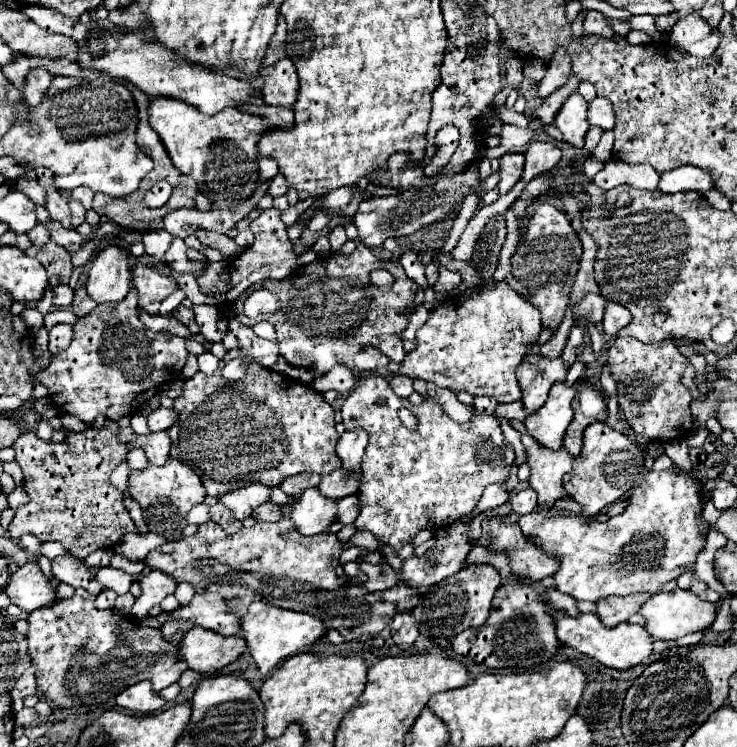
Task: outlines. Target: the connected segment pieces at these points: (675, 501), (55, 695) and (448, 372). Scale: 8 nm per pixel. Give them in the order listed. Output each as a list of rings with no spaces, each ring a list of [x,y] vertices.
[[[673,467],[657,473],[651,471],[647,479],[633,489],[631,505],[625,513],[611,517],[607,523],[597,523],[583,517],[547,517],[543,511],[533,511],[529,515],[521,515],[517,525],[527,537],[537,537],[545,549],[545,553],[559,557],[561,569],[553,575],[557,581],[557,589],[579,599],[593,601],[617,595],[633,595],[633,593],[657,593],[667,581],[677,579],[683,569],[691,569],[695,573],[697,553],[705,547],[707,535],[699,531],[701,527],[701,485],[693,477],[685,477],[677,473]]]
[[[77,589],[71,599],[61,599],[27,617],[27,641],[31,663],[37,669],[37,689],[53,707],[71,709],[101,693],[119,695],[143,679],[151,681],[155,693],[179,681],[187,663],[179,659],[177,645],[165,641],[159,629],[143,627],[111,609],[95,609],[93,601],[95,597],[85,589]]]
[[[497,283],[495,289],[483,289],[473,297],[453,297],[429,311],[427,323],[417,331],[417,349],[407,353],[401,363],[401,369],[395,373],[387,373],[385,379],[391,383],[395,375],[407,375],[411,379],[431,381],[455,393],[467,391],[473,397],[487,395],[495,397],[497,403],[513,403],[521,399],[521,389],[517,385],[515,371],[525,359],[525,355],[533,353],[529,345],[537,343],[541,329],[543,325],[539,309],[531,305],[527,299],[523,299],[517,291],[513,291],[507,283]]]

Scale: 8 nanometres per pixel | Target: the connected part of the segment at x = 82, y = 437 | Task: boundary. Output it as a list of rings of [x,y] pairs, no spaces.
[[[107,419],[107,429],[95,429],[89,427],[81,433],[69,433],[69,437],[61,443],[43,441],[37,435],[31,435],[29,431],[23,433],[15,441],[17,457],[15,461],[23,469],[23,487],[29,493],[31,501],[17,509],[15,519],[9,525],[11,537],[21,537],[23,533],[35,535],[39,541],[59,541],[65,551],[71,555],[85,559],[89,553],[97,549],[111,549],[115,547],[125,533],[135,533],[135,523],[131,521],[129,513],[123,507],[123,495],[119,489],[111,483],[111,473],[117,465],[121,465],[127,459],[127,443],[117,441],[119,425]]]

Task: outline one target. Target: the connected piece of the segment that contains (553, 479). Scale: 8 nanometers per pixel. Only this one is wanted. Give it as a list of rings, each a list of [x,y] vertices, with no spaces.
[[[527,433],[521,435],[521,443],[525,445],[527,465],[531,467],[529,485],[539,493],[539,509],[551,509],[565,497],[563,475],[571,471],[573,459],[563,447],[559,451],[543,449]]]

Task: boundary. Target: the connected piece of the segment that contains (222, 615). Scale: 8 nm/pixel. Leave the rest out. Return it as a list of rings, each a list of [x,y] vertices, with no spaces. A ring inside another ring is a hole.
[[[197,593],[191,605],[179,607],[172,615],[177,620],[193,621],[199,627],[217,631],[221,635],[239,633],[239,617],[227,607],[219,593]]]

